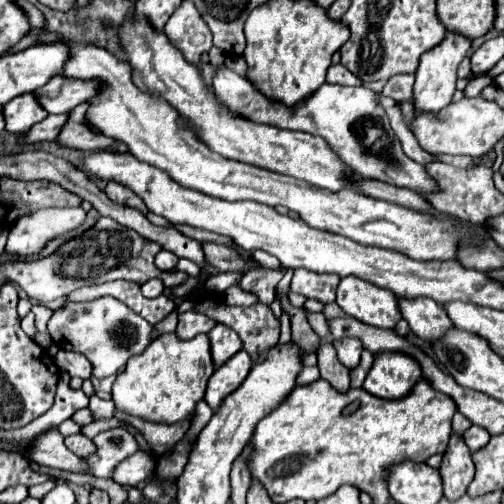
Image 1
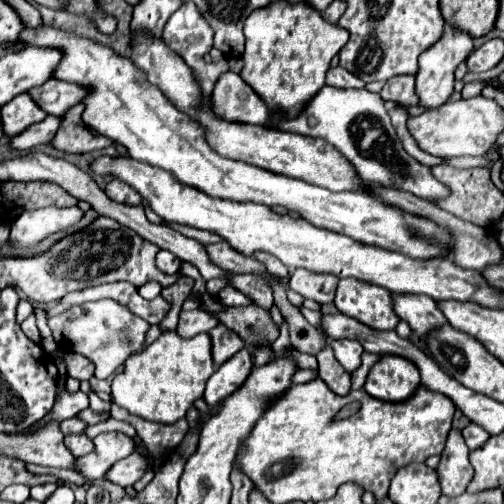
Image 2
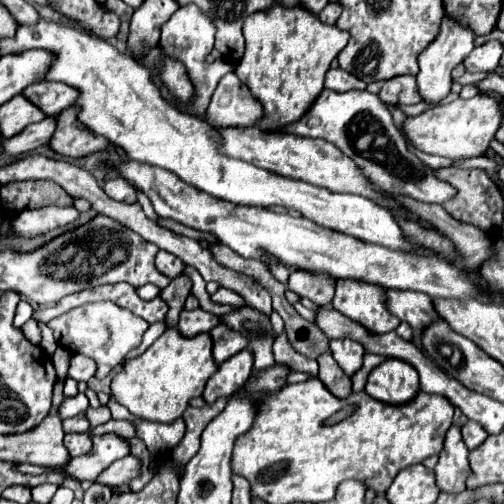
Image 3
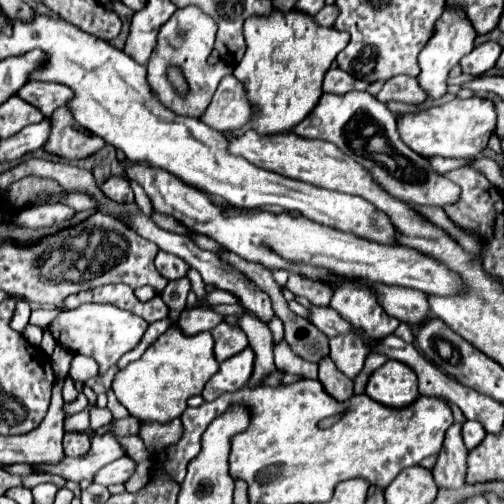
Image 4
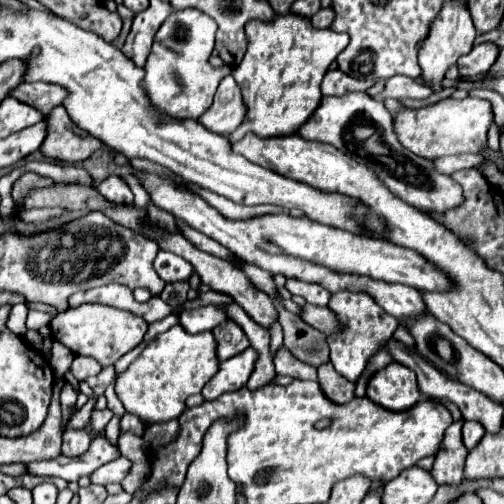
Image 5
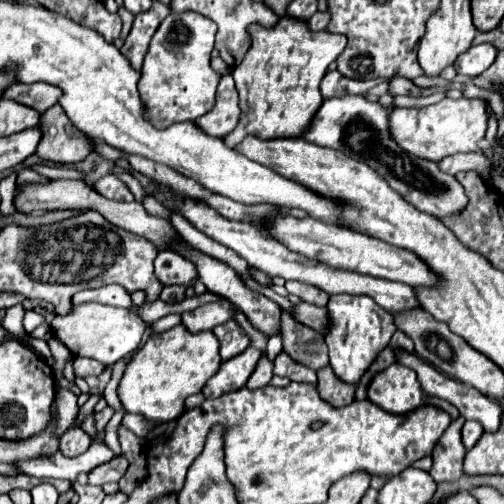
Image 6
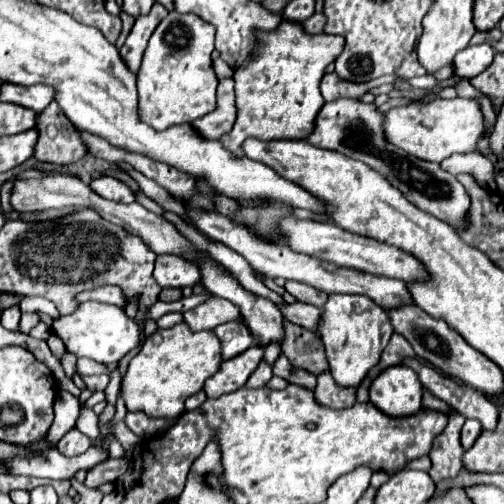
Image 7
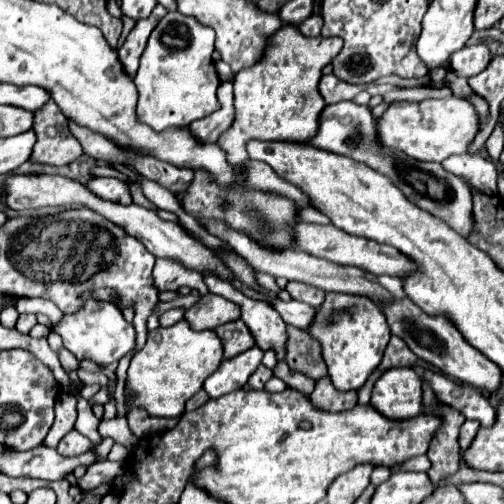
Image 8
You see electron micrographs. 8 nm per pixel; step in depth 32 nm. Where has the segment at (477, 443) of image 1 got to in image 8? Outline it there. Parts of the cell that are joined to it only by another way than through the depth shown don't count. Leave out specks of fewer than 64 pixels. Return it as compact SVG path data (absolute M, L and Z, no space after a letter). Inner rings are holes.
M466 420L462 424L462 428L460 428L460 448L462 450L466 450L472 444L478 430L480 430L480 424L476 420Z

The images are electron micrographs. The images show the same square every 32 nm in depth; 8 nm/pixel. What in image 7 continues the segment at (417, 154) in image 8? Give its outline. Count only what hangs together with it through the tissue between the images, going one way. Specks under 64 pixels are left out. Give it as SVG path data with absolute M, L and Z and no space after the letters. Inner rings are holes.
M452 98L452 100L436 100L430 104L410 104L402 108L390 108L386 112L384 122L386 138L402 148L404 152L428 160L428 162L442 162L444 158L456 152L474 152L478 150L478 140L484 136L484 116L482 108L476 100Z

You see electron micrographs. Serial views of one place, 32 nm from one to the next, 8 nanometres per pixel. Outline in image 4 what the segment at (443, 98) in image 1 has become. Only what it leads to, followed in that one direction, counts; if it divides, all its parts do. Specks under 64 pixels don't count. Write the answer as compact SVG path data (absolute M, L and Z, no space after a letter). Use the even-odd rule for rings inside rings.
M446 8L444 14L440 16L440 20L436 22L434 36L430 38L430 42L424 46L424 50L418 56L418 62L420 62L418 84L428 94L430 100L438 100L448 92L448 74L468 52L472 52L474 38L476 38L476 32L472 30L472 24L464 16L464 12Z

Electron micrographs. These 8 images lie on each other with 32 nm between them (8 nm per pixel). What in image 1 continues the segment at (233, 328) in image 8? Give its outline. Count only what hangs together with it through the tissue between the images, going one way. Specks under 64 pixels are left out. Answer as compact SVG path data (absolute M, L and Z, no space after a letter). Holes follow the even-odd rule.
M216 324L212 332L208 332L208 338L210 338L210 350L212 350L212 360L216 368L220 368L238 350L242 350L242 342L238 334L224 324Z

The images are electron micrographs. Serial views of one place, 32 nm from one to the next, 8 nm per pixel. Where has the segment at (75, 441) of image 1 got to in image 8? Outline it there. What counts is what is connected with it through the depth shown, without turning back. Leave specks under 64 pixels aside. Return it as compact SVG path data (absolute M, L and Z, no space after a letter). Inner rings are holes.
M70 430L62 440L60 440L60 444L58 444L58 452L62 454L62 456L80 456L80 454L84 454L88 448L92 448L92 442L86 438L86 436L82 436L78 430Z

